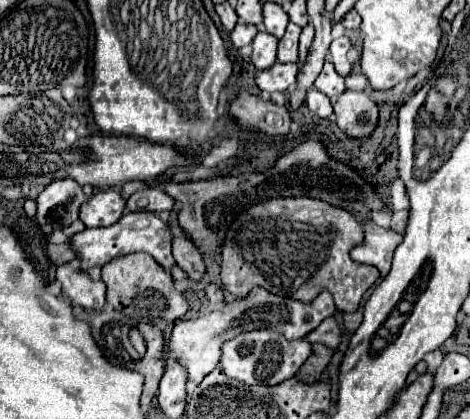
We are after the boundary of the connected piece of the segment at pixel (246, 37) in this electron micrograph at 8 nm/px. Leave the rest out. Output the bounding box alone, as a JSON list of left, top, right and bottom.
[230,22,258,48]

